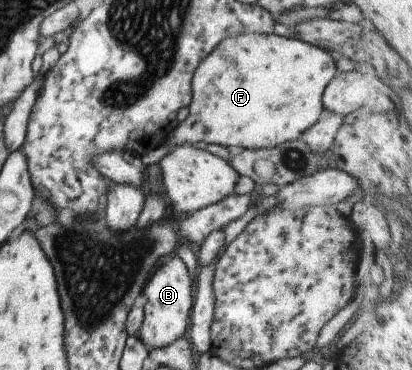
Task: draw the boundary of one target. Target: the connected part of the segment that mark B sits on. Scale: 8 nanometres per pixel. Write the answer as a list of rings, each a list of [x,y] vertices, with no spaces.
[[[173,254],[166,263],[160,263],[158,269],[154,271],[154,275],[146,281],[142,295],[147,297],[147,301],[144,305],[144,319],[138,336],[149,351],[162,349],[162,347],[174,343],[188,331],[190,327],[189,318],[194,303],[192,284],[188,268],[176,254]]]

